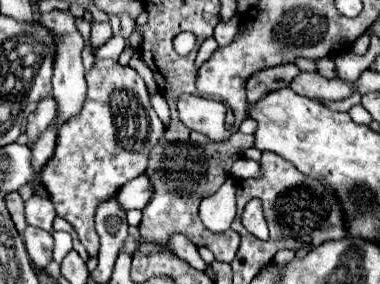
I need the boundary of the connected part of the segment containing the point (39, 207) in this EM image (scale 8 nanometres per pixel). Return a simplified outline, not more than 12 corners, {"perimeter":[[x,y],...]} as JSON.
{"perimeter":[[31,196],[25,216],[31,226],[51,230],[55,210],[51,200]]}

